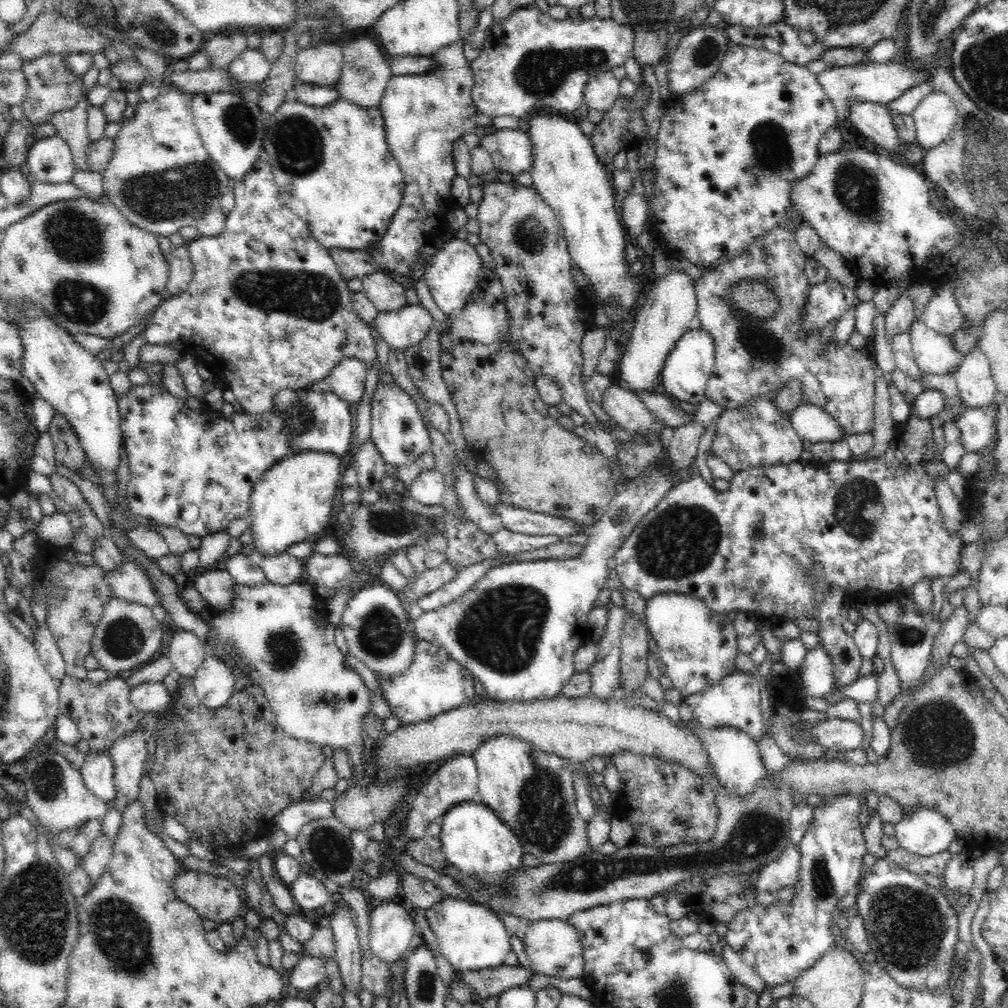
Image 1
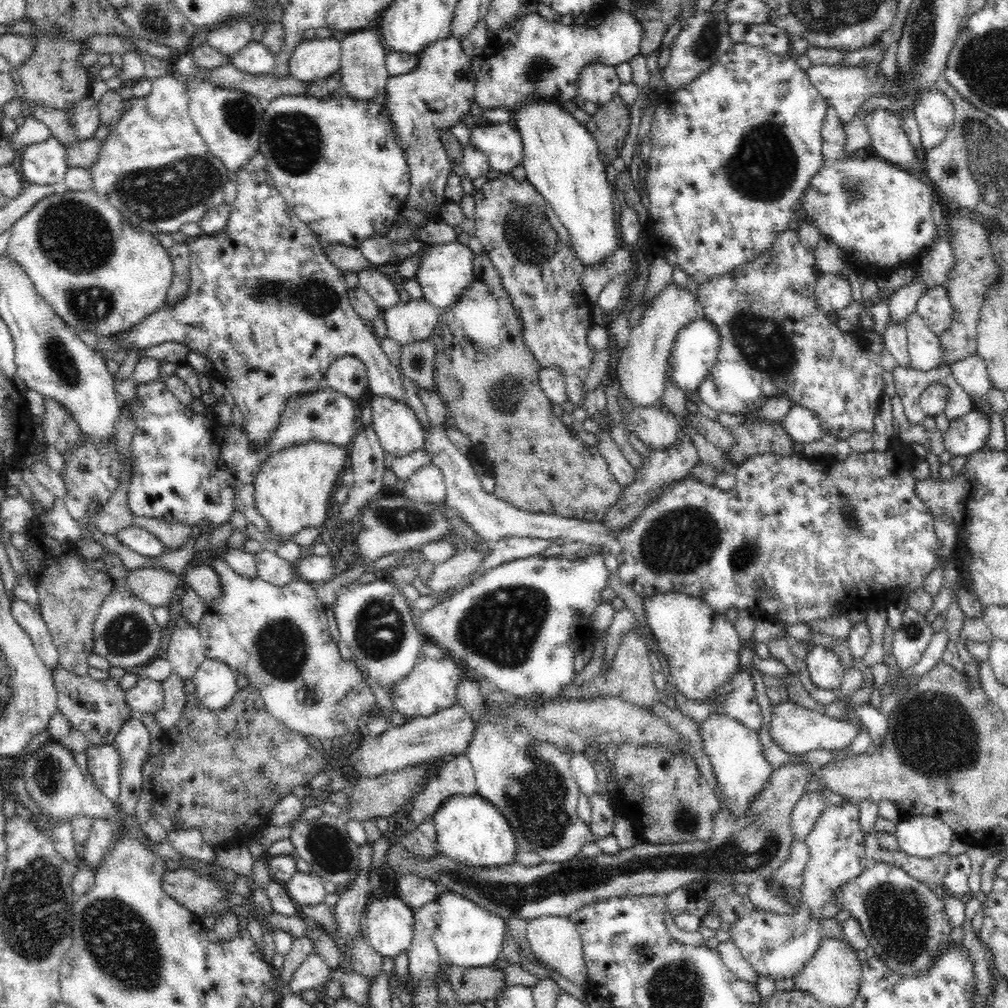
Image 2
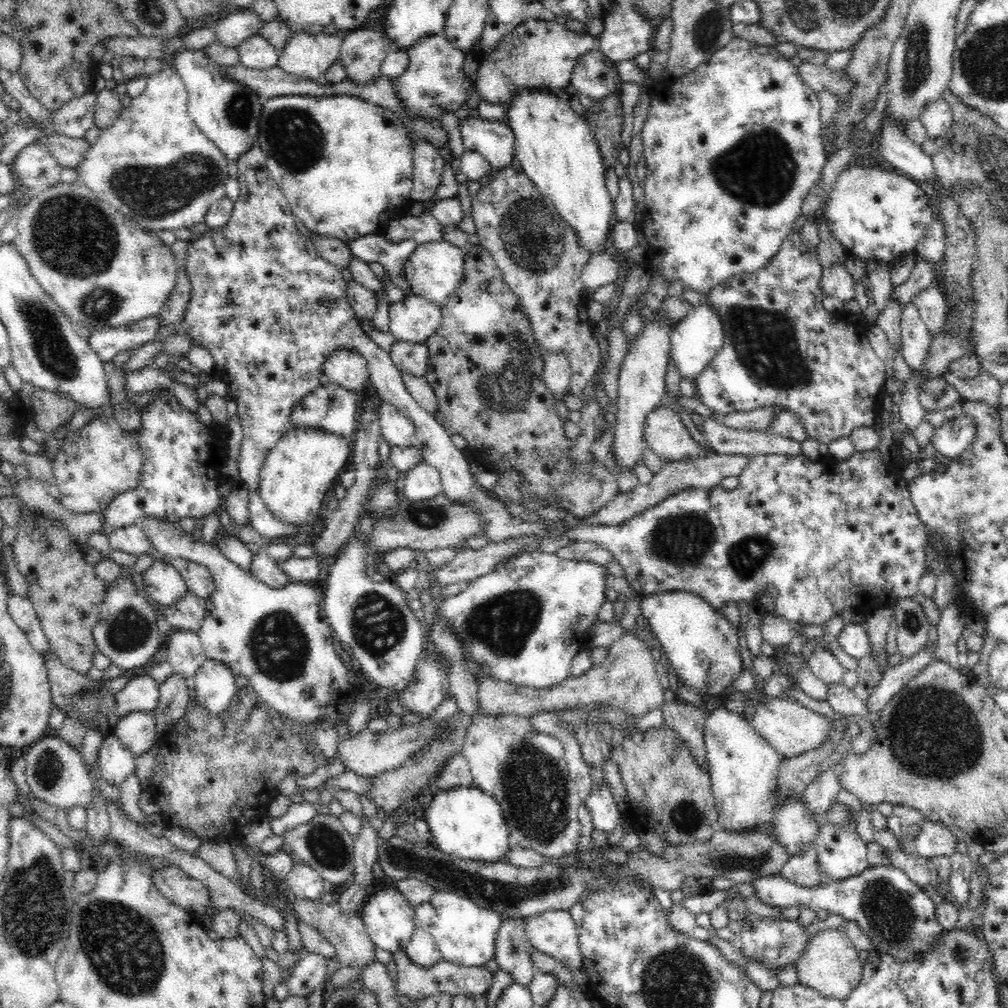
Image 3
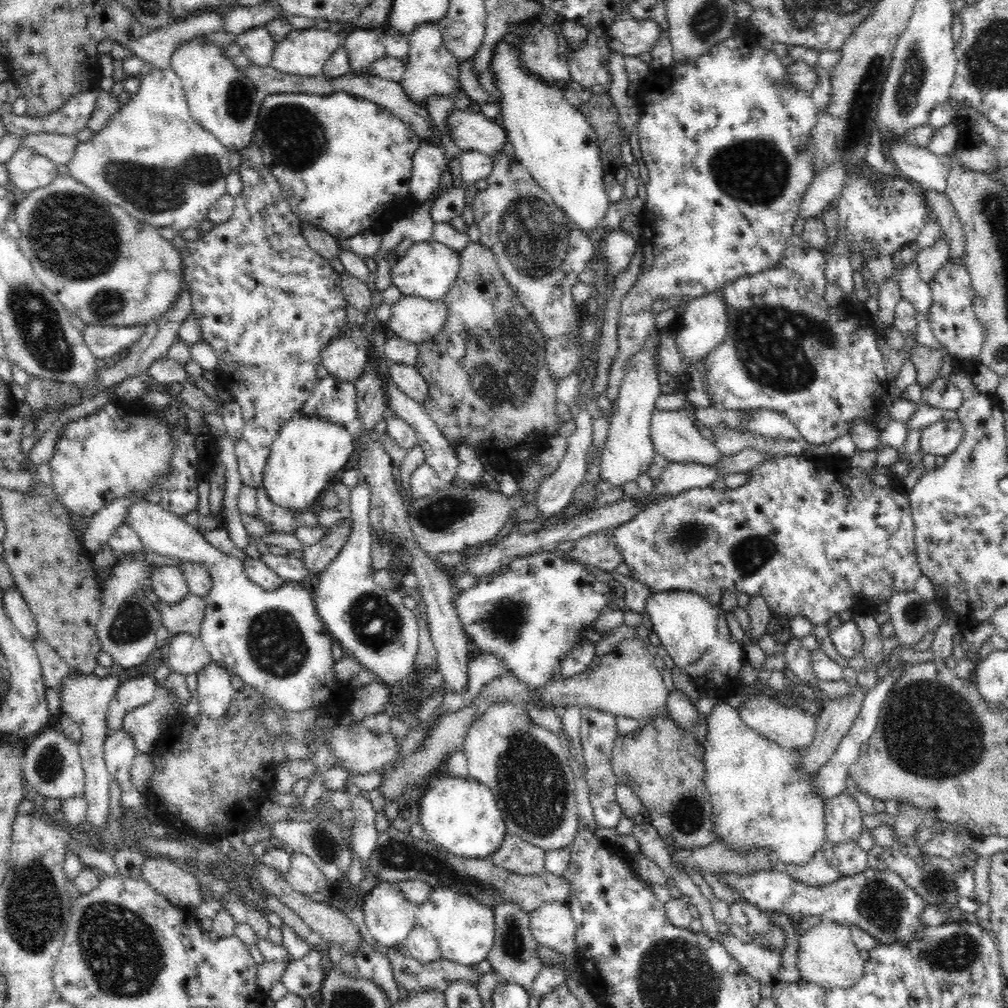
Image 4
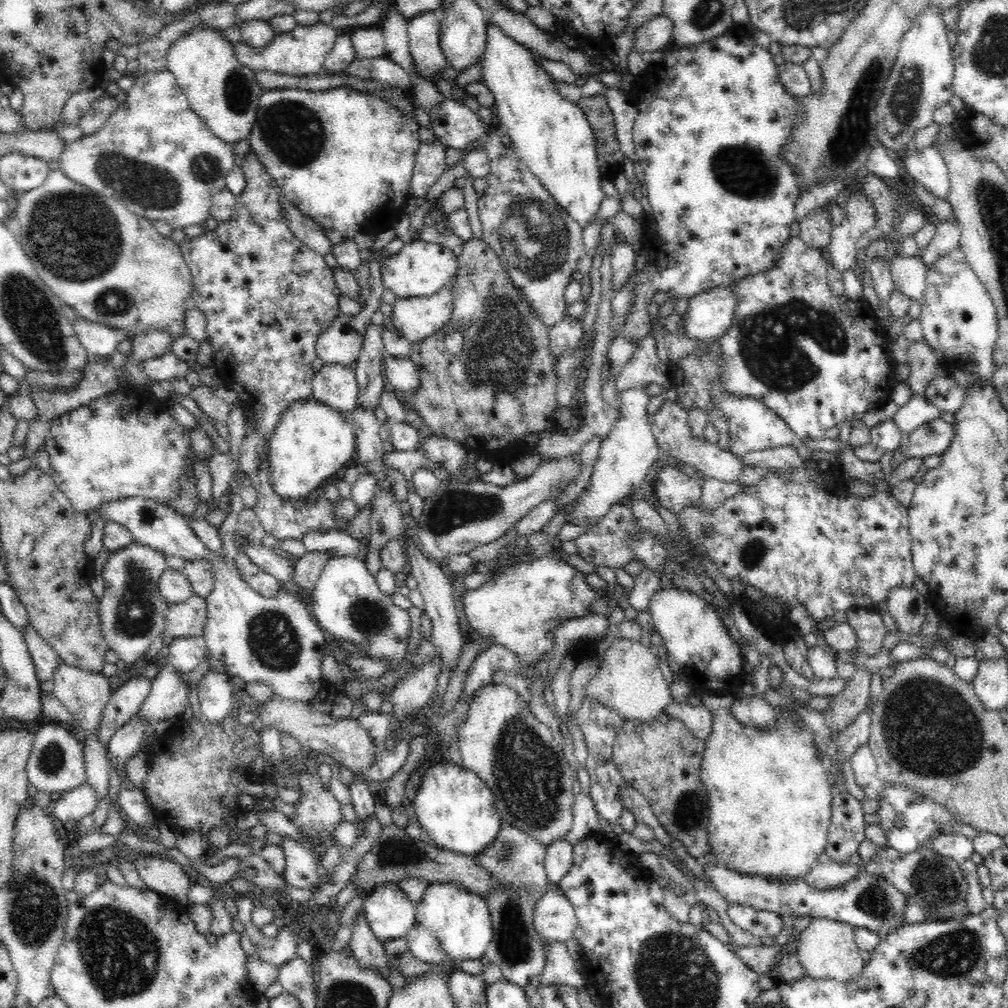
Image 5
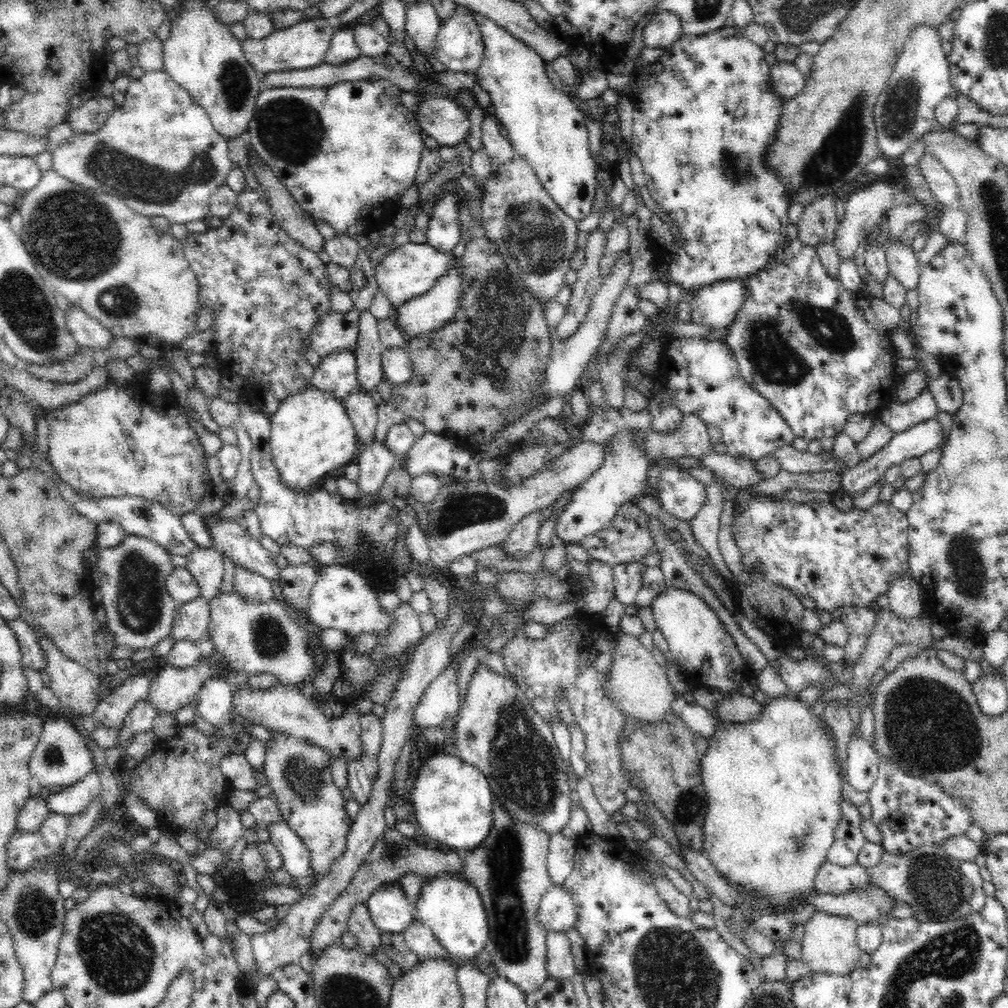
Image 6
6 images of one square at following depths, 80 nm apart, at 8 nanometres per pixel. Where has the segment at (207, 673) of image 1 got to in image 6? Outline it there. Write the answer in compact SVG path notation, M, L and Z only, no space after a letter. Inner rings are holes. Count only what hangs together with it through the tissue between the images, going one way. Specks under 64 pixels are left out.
M211 677L196 697L198 716L216 729L222 729L233 722L233 705L235 687L221 677Z

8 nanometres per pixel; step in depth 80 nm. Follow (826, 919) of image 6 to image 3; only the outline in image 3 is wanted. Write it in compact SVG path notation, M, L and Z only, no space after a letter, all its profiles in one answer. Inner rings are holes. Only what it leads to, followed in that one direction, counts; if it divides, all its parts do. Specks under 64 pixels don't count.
M842 926L821 930L812 936L795 967L798 983L818 991L824 998L834 997L842 1001L858 986L863 973L858 951Z

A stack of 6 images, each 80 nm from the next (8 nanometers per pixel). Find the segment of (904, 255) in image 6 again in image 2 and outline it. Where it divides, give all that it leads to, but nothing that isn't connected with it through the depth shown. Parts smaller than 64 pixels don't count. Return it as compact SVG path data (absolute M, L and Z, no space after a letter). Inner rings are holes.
M945 284L927 288L917 300L915 312L934 334L948 331L954 320L954 310Z

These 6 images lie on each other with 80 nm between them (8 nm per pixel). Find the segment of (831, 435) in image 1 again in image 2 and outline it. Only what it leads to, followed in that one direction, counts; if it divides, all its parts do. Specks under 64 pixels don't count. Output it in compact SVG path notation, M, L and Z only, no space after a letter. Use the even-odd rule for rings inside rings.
M792 405L780 423L795 442L828 440L827 432L823 431L818 417L803 406Z

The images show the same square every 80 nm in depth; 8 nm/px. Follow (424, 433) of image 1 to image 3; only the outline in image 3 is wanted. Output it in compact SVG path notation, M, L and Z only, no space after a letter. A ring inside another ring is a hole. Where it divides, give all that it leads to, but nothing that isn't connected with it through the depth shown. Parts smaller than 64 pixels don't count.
M387 402L378 404L378 426L384 440L400 448L413 448L417 445L414 423L404 414L398 412Z

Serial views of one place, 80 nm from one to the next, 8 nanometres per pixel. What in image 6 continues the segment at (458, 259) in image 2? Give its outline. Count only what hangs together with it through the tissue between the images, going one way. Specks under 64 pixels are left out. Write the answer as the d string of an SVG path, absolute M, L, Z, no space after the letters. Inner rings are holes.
M412 242L402 244L402 246L390 250L382 258L382 262L376 266L375 277L378 288L388 297L394 311L400 304L430 290L430 287L434 286L434 283L450 268L452 260L454 260L453 255L442 253L442 251L428 247L426 244Z

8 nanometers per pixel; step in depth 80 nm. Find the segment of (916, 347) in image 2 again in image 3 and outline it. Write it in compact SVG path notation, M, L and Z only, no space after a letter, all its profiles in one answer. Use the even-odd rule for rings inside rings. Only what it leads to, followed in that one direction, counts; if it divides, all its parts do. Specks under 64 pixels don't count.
M910 304L901 310L900 316L901 352L912 369L921 370L928 356L933 335L922 321L918 309Z

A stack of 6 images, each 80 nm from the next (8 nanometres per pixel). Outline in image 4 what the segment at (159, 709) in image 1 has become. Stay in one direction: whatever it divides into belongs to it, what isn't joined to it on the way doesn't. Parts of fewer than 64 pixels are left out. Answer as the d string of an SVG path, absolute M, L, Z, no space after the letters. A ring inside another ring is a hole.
M138 676L124 681L114 694L107 711L105 724L108 733L121 730L126 715L152 702L158 688L158 679L150 676Z

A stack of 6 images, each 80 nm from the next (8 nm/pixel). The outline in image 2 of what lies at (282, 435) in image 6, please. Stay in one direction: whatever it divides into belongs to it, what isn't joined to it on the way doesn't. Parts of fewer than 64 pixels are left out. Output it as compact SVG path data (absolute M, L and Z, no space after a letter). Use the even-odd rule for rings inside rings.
M320 441L294 443L271 455L255 476L253 492L256 510L269 526L264 531L270 540L264 545L267 550L290 540L305 527L320 528L328 512L328 500L336 488L338 476L346 470L348 458L346 448Z

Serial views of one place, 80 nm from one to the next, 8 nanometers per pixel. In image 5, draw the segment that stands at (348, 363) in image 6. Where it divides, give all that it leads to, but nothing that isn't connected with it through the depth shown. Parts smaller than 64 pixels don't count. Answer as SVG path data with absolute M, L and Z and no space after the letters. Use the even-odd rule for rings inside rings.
M323 365L315 371L312 397L322 401L342 415L351 416L358 405L358 383L354 365Z

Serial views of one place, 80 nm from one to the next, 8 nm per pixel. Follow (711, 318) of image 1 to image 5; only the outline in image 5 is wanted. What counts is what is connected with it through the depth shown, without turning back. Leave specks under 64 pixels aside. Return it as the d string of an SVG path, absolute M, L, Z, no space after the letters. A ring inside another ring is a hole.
M791 237L784 248L782 254L778 258L778 262L769 269L762 272L745 276L737 280L734 286L734 293L738 297L738 304L734 319L726 334L723 334L716 342L709 346L711 351L720 353L722 362L720 362L720 374L718 381L724 386L724 391L734 395L734 397L754 397L764 403L770 410L773 410L786 424L794 431L794 434L802 440L820 440L820 438L838 438L840 436L840 427L845 420L852 421L860 418L869 410L878 410L891 405L890 390L892 390L894 380L895 360L892 358L889 338L885 328L881 325L881 321L877 318L876 312L862 299L852 300L848 296L835 296L828 285L828 278L825 272L825 256L823 250L807 246L801 238Z

